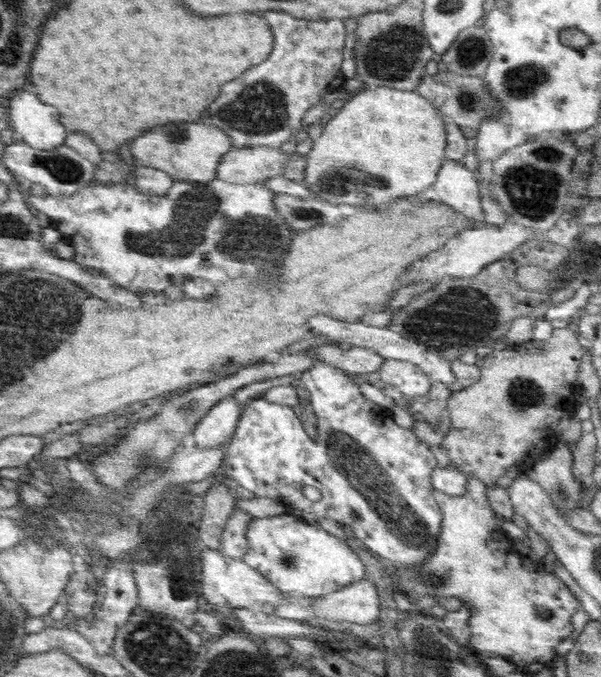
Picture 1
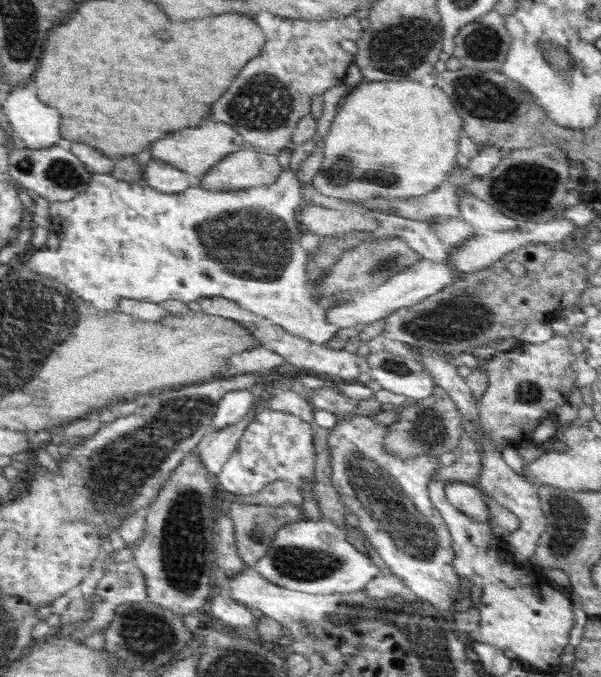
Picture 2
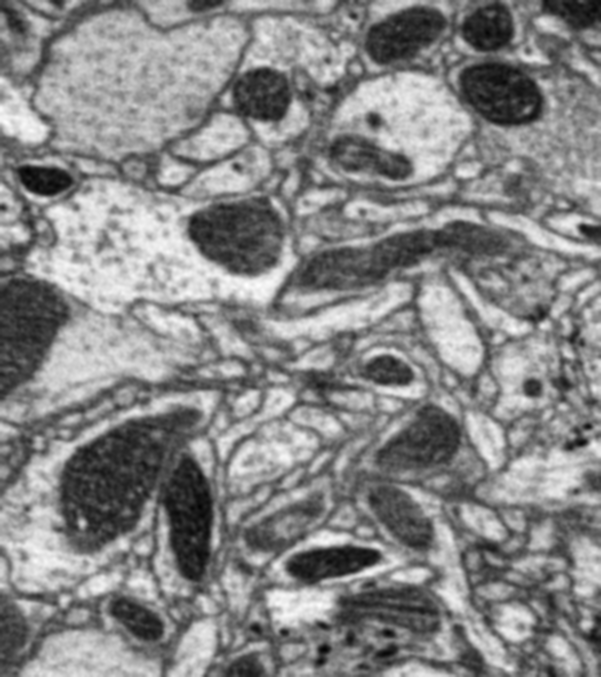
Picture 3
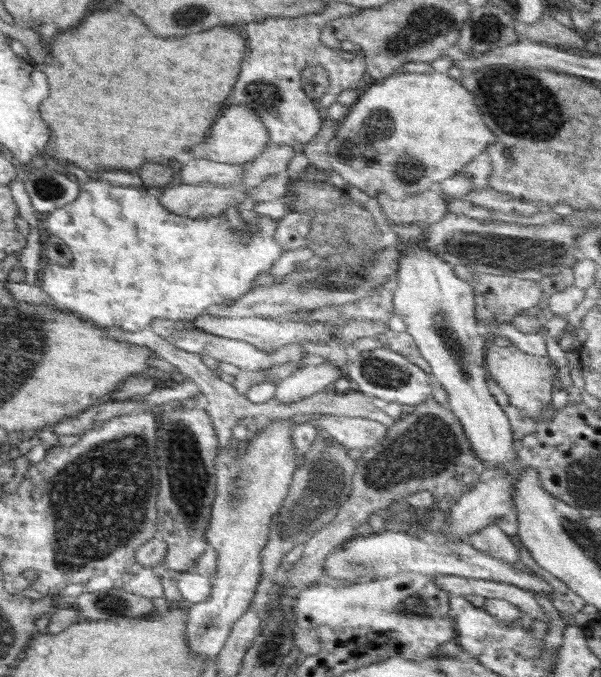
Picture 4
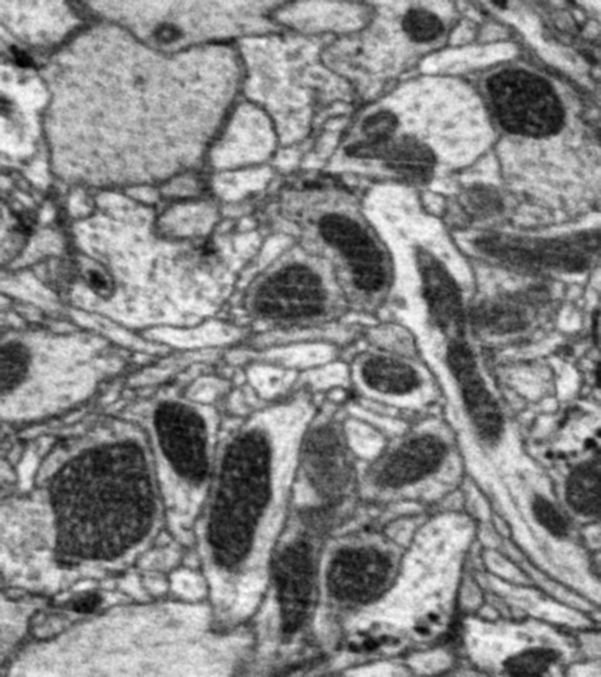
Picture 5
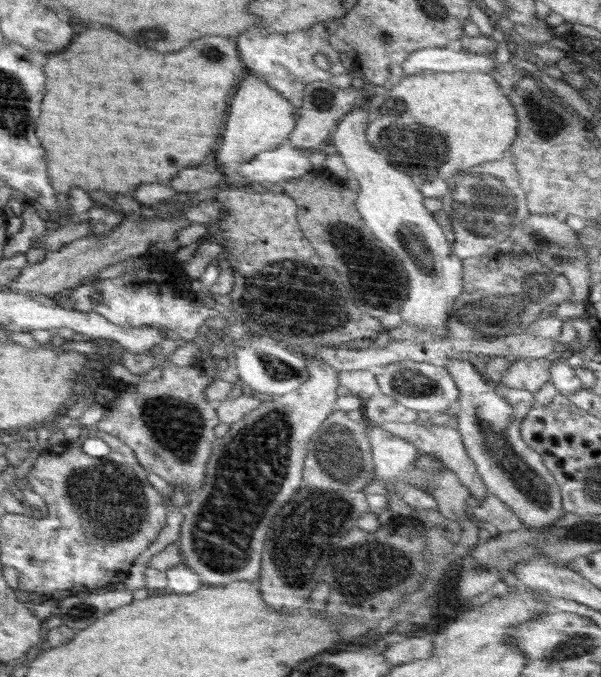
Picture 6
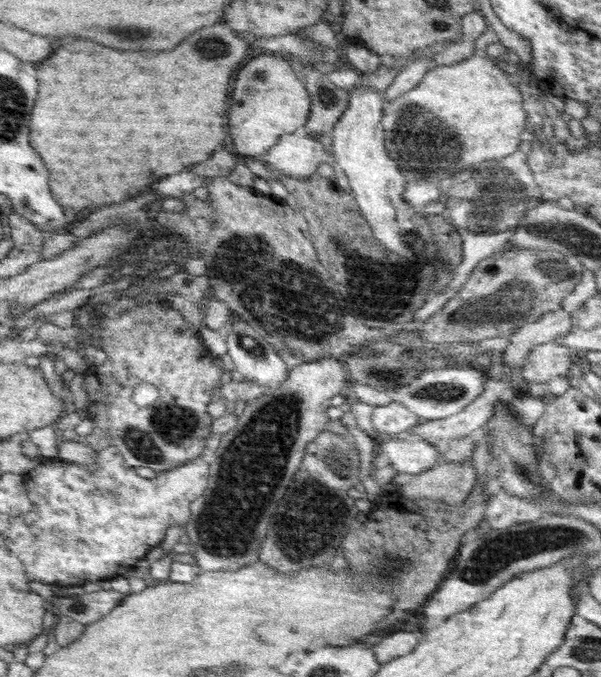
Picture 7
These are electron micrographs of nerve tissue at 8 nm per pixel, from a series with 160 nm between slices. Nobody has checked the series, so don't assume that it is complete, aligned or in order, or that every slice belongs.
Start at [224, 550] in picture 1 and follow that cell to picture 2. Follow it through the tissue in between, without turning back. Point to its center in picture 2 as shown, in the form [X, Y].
[255, 526]

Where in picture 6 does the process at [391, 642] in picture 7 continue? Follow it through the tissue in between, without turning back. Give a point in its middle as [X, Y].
[413, 649]

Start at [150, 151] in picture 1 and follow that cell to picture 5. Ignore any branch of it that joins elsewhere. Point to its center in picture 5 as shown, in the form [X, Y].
[251, 138]

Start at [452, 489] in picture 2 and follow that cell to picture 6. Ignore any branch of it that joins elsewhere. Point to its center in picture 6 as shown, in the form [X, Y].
[561, 582]

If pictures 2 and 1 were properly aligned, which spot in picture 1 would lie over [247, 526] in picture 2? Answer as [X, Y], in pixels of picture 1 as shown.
[248, 524]

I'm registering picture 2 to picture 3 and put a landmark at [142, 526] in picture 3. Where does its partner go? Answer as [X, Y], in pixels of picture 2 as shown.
[140, 525]

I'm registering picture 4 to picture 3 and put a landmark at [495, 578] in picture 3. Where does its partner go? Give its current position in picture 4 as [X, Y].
[490, 580]

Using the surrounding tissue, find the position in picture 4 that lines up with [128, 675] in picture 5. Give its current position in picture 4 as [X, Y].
[132, 674]

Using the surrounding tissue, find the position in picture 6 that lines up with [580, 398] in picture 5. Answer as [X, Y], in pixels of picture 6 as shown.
[572, 394]

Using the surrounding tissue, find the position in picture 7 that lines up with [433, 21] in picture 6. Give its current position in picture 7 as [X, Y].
[435, 20]

